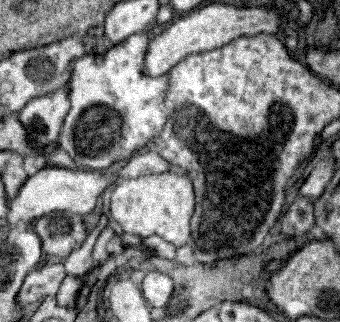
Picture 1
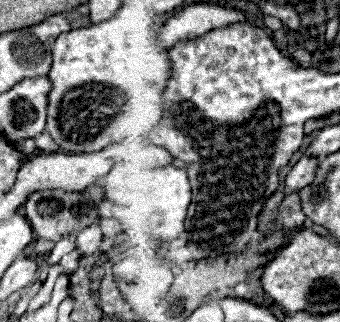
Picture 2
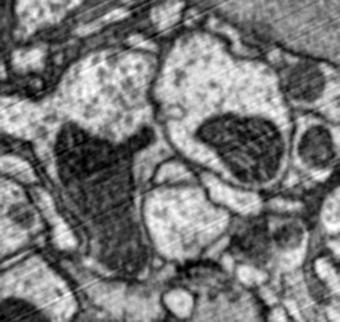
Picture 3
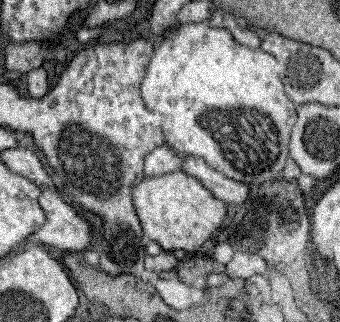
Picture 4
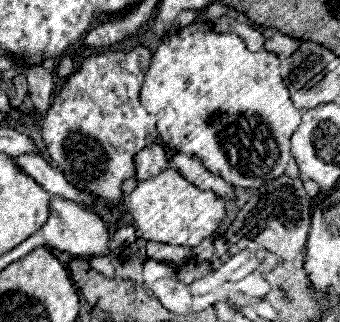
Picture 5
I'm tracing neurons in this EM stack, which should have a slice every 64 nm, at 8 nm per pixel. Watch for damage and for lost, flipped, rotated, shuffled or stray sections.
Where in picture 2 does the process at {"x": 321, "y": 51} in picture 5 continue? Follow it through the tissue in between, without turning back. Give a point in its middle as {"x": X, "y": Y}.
{"x": 10, "y": 57}

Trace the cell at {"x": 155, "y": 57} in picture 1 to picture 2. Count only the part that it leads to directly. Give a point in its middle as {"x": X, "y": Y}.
{"x": 197, "y": 19}

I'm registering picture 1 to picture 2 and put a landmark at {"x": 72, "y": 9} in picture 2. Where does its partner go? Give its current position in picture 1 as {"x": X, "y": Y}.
{"x": 84, "y": 30}

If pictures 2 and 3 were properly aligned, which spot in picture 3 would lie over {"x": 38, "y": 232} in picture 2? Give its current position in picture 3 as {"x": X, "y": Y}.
{"x": 297, "y": 263}

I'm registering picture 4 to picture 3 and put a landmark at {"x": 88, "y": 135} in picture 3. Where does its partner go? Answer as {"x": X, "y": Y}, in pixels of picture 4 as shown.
{"x": 85, "y": 125}

